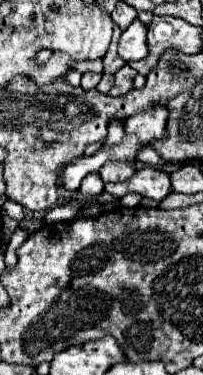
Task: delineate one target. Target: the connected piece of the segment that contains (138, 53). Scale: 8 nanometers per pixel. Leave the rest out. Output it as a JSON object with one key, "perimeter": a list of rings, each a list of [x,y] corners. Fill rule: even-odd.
{"perimeter":[[[134,19],[134,23],[122,33],[120,43],[118,43],[118,55],[120,55],[126,63],[146,59],[146,55],[148,55],[146,27],[144,27],[138,19]]]}

